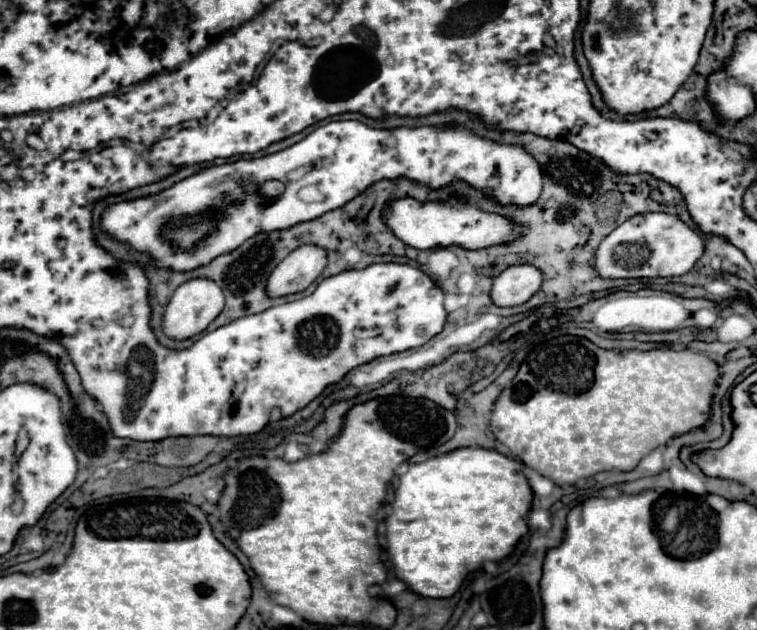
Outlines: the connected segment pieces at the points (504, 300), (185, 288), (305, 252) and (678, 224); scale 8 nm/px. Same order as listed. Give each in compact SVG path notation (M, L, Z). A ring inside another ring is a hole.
M515 265L505 269L493 281L491 301L497 307L515 307L529 301L541 287L541 271L531 265Z
M209 279L187 281L175 291L169 305L165 307L163 333L175 341L183 341L193 335L199 335L215 321L215 317L223 311L223 305L225 305L225 297L223 297L223 291L217 287L217 283L213 283Z
M303 245L291 251L271 273L267 281L269 297L283 297L305 291L325 269L327 253L315 245Z
M645 213L627 219L595 251L595 271L603 279L641 279L685 275L703 255L703 239L681 219L667 213Z

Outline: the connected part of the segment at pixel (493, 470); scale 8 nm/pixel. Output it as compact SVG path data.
M463 447L429 461L409 465L399 477L399 487L395 489L391 505L393 511L385 519L387 551L397 577L405 581L411 591L423 597L451 597L469 573L481 569L485 561L501 561L509 557L519 539L529 533L525 517L533 505L533 489L521 471L521 461L493 449Z

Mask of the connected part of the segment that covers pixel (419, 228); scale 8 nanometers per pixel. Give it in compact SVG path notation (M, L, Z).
M399 199L385 209L385 221L391 231L415 249L433 249L433 247L449 247L461 245L467 249L483 249L497 243L507 243L523 233L523 227L511 225L501 215L489 215L479 211L473 205L465 205L463 201L455 203L417 203L415 199Z

